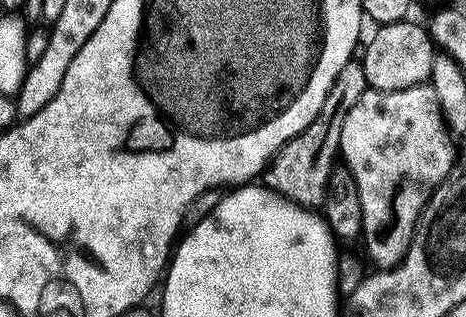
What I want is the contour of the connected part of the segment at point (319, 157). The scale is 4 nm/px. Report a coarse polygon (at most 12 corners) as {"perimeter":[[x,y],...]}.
{"perimeter":[[361,62],[336,73],[320,113],[270,160],[265,186],[326,202],[344,117],[367,90]]}

